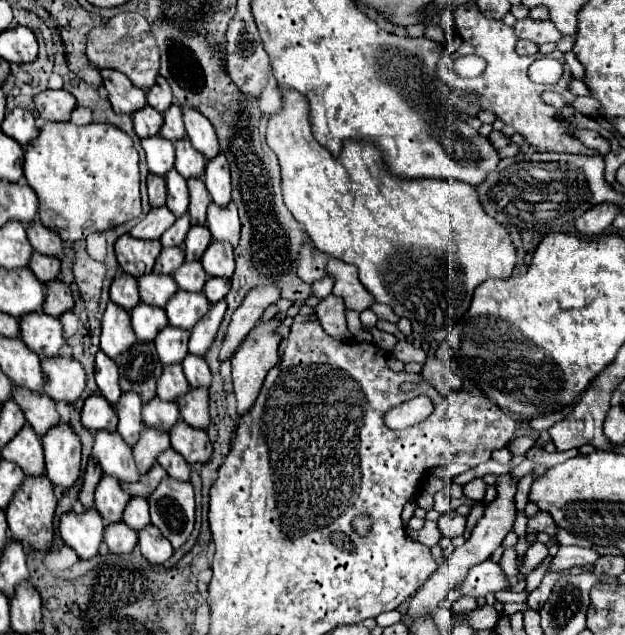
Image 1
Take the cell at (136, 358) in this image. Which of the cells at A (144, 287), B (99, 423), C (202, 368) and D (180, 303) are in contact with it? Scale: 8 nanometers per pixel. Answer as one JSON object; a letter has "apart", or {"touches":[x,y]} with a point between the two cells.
{"A":"apart","B":"apart","C":"apart","D":"apart"}

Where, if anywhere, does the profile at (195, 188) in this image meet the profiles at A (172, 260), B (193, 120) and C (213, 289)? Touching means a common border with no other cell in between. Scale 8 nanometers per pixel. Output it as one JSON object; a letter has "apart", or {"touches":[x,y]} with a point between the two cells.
{"A":"apart","B":"apart","C":"apart"}

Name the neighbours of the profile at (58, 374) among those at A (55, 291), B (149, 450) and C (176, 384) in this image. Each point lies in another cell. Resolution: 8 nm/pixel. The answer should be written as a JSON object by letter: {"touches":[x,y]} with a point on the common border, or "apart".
{"A":"apart","B":"apart","C":"apart"}

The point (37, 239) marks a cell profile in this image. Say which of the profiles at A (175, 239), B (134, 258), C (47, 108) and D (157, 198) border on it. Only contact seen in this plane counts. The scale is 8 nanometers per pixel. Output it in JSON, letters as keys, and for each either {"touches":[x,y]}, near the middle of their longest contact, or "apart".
{"A":"apart","B":"apart","C":{"touches":[50,229]},"D":"apart"}

